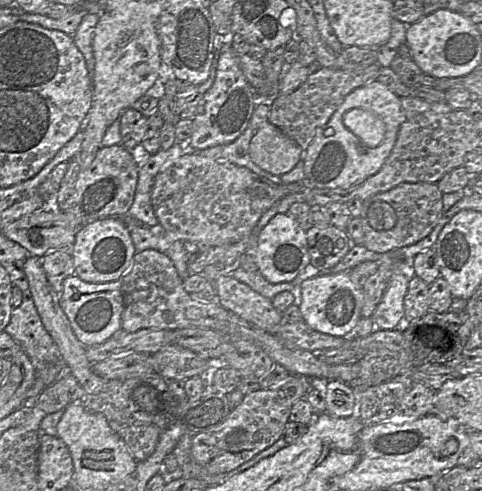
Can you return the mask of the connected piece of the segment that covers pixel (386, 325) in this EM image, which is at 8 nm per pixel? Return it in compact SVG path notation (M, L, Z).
M401 272L394 273L377 305L372 320L376 329L392 330L399 328L404 320L404 297L409 279Z

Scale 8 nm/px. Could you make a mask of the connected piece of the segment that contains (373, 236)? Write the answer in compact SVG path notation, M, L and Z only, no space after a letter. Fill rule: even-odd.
M402 183L363 201L363 245L376 253L387 253L414 244L428 236L443 210L443 193L435 183Z

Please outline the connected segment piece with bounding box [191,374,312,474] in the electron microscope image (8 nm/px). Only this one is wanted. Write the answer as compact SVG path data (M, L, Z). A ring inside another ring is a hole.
M291 374L276 387L246 394L219 428L193 435L191 451L194 459L211 474L226 474L270 447L283 436L292 406L308 394L312 388L311 380L308 376Z

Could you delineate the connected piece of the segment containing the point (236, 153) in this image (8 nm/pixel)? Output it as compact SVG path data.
M248 125L244 132L234 141L195 152L214 159L227 160L233 164L248 168L255 174L262 176L273 183L282 184L280 176L262 170L252 161L249 155L250 142L256 131L257 129L254 129L253 126Z

